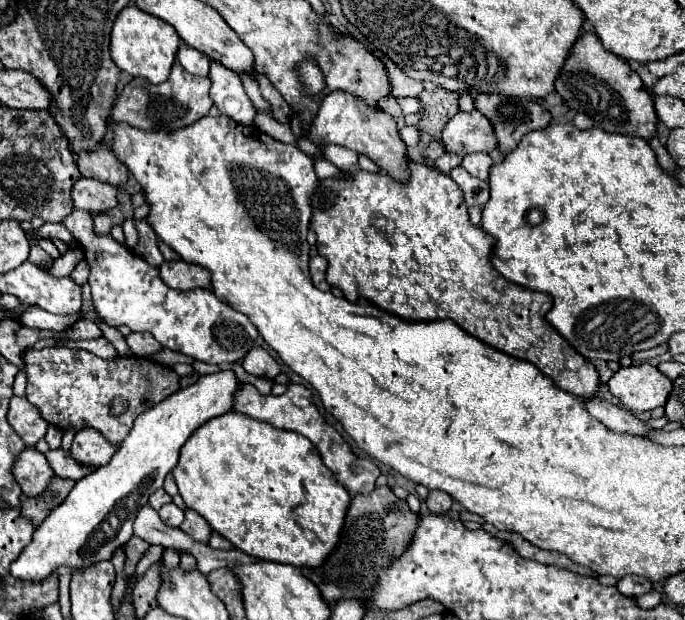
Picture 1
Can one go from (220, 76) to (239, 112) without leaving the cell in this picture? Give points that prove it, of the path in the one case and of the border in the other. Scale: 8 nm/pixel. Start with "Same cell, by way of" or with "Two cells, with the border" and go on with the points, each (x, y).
Same cell, by way of (234, 83), (245, 106), (242, 113)

